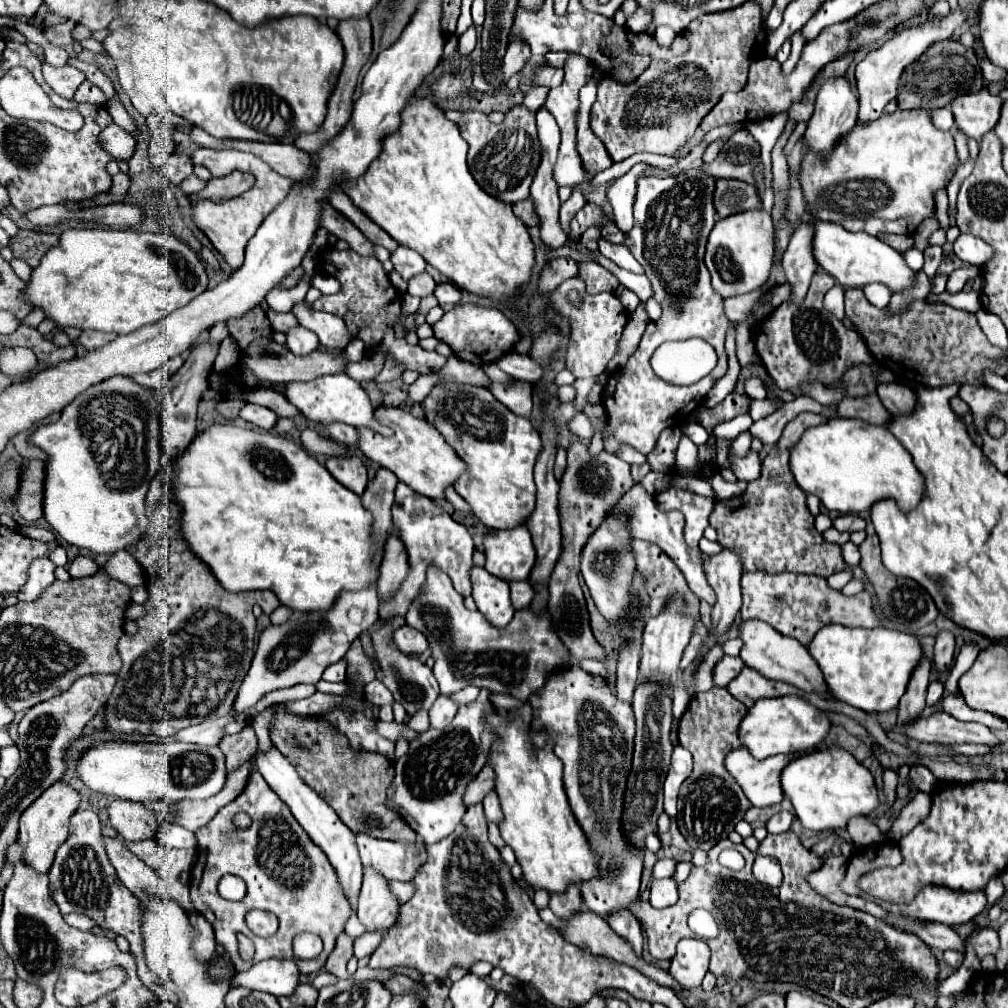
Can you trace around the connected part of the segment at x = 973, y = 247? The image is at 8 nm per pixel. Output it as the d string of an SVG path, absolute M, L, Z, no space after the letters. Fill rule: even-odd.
M961 233L957 237L957 241L953 243L953 249L959 259L963 259L971 265L977 265L977 267L987 263L987 259L991 259L991 255L993 255L991 247L983 239L979 239L971 233Z

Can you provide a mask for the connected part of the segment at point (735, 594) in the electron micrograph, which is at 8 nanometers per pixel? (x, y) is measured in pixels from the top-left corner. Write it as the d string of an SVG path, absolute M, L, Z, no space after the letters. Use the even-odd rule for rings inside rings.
M723 549L719 555L713 555L705 563L707 581L717 595L717 603L713 605L713 627L719 633L725 633L733 623L739 607L741 607L741 589L739 579L743 573L741 557L735 551Z

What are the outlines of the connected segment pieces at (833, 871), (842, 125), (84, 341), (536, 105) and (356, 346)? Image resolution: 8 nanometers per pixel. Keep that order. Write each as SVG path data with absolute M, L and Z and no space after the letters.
M839 855L839 857L827 857L823 867L815 873L809 875L809 883L815 885L815 891L819 891L823 897L829 897L833 903L839 903L839 905L849 905L853 909L859 909L859 911L865 911L877 919L887 919L889 913L879 907L877 903L873 901L865 901L861 897L855 897L855 895L847 895L843 889L841 889L841 881L845 877L847 869L847 857Z
M835 75L825 79L825 83L821 85L815 97L815 111L807 123L807 131L805 131L807 147L817 153L827 153L839 137L843 137L847 131L851 131L851 127L855 127L857 113L859 113L859 97L851 89L851 81L845 75Z
M83 331L81 337L79 337L79 343L87 349L87 351L93 351L93 349L99 349L103 345L107 345L111 339L115 339L117 335L111 335L111 333L101 333L101 331Z
M537 86L531 90L523 99L523 104L533 112L537 112L545 103L545 99L550 88L546 86Z
M355 339L345 348L344 358L348 362L358 362L364 357L364 350L363 341Z

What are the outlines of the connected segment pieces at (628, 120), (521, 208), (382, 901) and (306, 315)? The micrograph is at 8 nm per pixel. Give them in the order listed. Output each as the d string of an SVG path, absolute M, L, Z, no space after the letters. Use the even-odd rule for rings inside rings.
M745 1L743 5L729 11L699 15L687 25L683 37L687 37L689 41L687 53L667 61L655 59L635 83L621 85L611 77L601 79L597 89L597 101L591 107L591 129L603 141L613 161L623 161L635 153L657 153L673 157L693 137L703 115L707 115L707 111L715 107L723 93L737 93L745 87L751 59L761 57L763 43L767 39L761 21L761 5L755 1Z
M525 199L525 203L515 203L513 205L513 213L527 225L527 227L533 227L539 223L539 219L535 219L535 211L531 207L531 199Z
M367 869L363 871L365 875L357 903L357 917L369 933L383 931L395 923L395 911L399 911L399 903L391 895L387 881L381 879L381 875L375 875L375 871Z
M307 299L295 303L291 313L297 317L299 325L313 331L323 345L327 345L327 347L345 347L349 343L347 327L343 327L343 319L339 319L331 313L315 311L309 305Z

